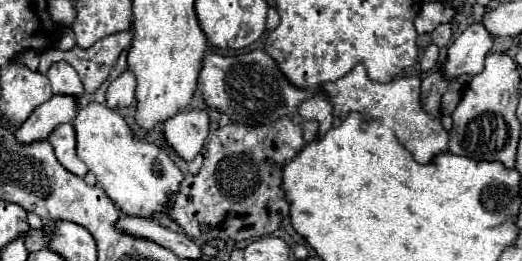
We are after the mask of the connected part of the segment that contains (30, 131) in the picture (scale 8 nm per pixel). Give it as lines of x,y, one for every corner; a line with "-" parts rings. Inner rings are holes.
51,95
49,101
35,107
29,119
19,127
17,139
21,143
33,143
39,139
47,139
51,129
59,123
69,123
79,111
77,97
73,95

